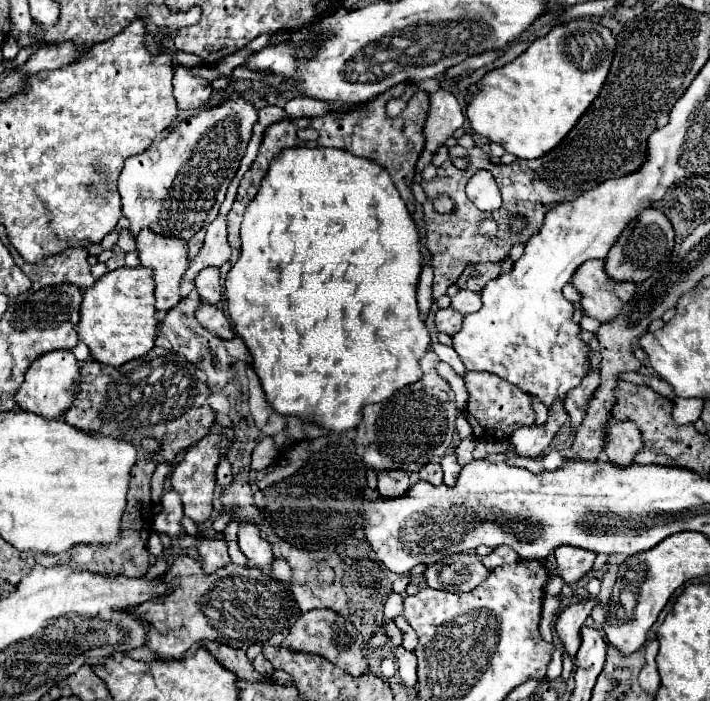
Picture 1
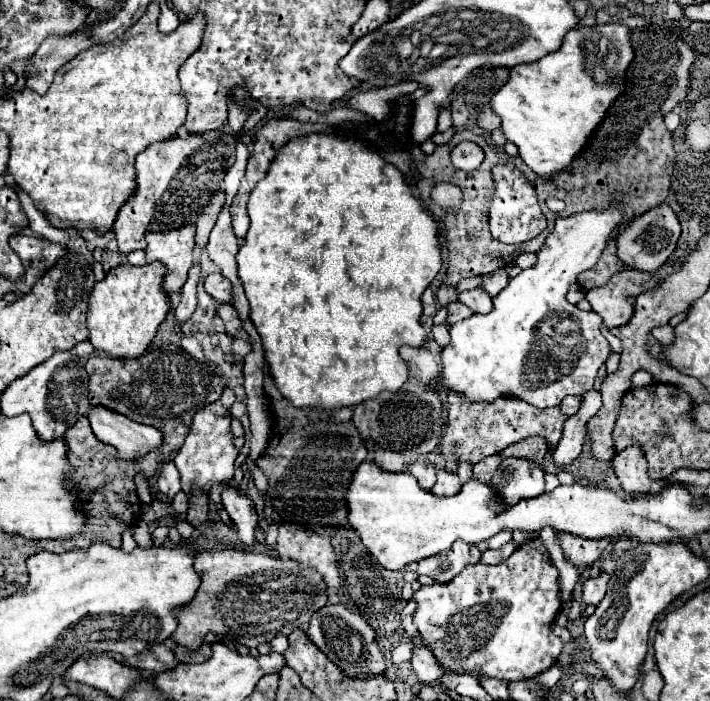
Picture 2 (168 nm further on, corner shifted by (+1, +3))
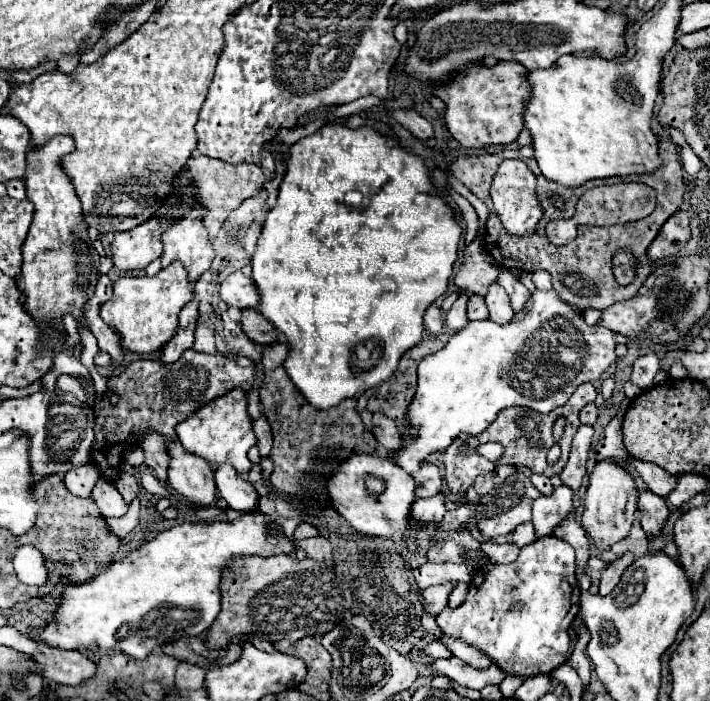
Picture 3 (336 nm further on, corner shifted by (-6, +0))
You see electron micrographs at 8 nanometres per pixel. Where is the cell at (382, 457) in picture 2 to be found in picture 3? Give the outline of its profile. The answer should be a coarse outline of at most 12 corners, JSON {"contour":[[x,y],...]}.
{"contour":[[381,411],[373,413],[373,435],[395,453],[401,445],[401,431]]}

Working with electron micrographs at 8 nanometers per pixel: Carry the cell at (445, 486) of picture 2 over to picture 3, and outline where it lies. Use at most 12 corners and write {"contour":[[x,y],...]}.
{"contour":[[445,493],[415,499],[411,527],[439,523],[445,513]]}

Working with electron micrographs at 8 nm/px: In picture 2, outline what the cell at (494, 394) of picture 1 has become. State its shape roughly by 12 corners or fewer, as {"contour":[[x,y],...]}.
{"contour":[[448,392],[442,452],[476,464],[540,434],[562,436],[560,408]]}

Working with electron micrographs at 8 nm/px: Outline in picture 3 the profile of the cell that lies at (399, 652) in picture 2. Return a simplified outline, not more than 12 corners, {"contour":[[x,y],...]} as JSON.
{"contour":[[439,641],[429,643],[427,651],[435,659],[449,659],[451,651]]}

